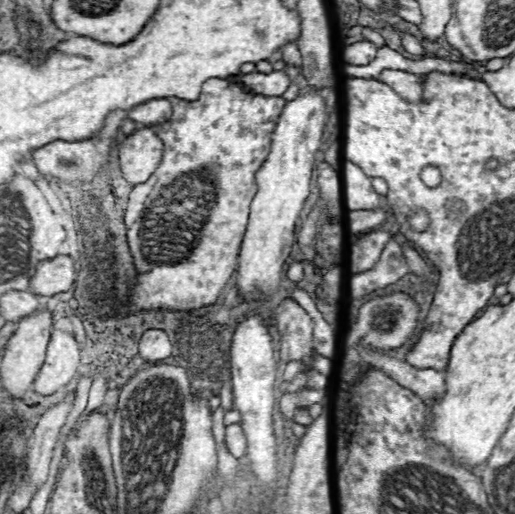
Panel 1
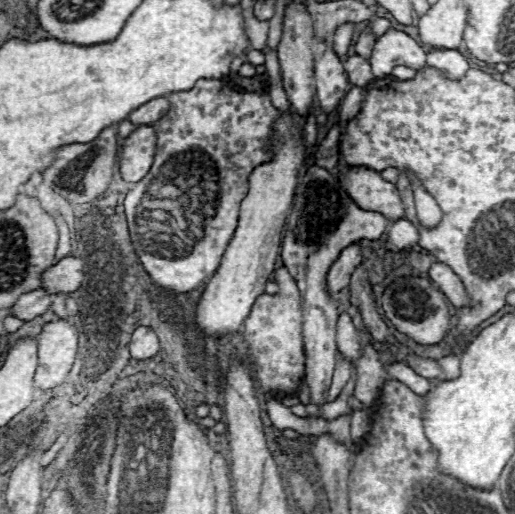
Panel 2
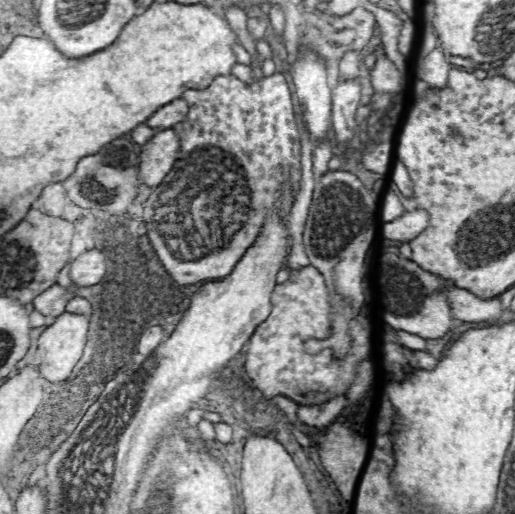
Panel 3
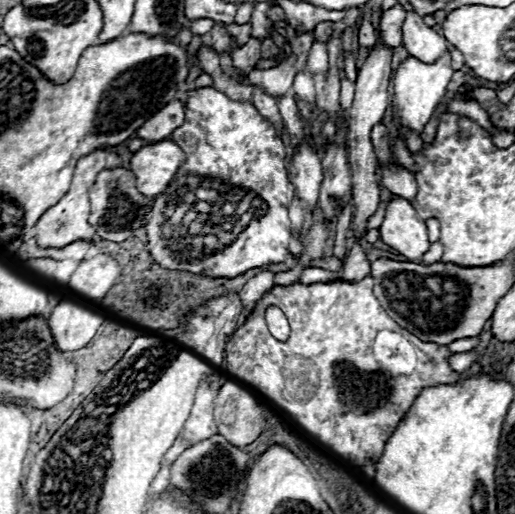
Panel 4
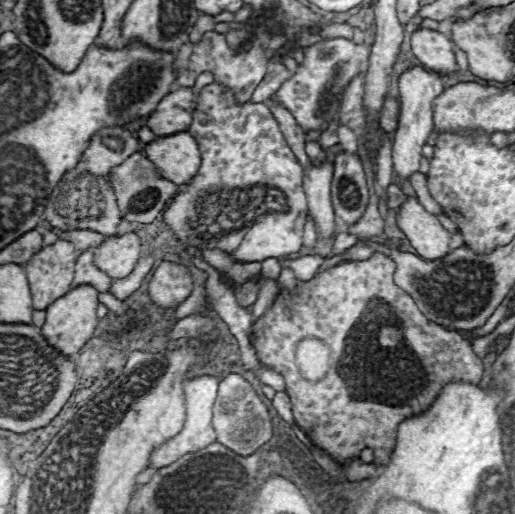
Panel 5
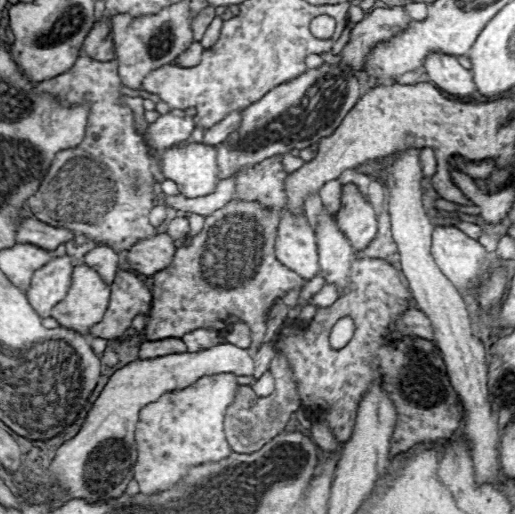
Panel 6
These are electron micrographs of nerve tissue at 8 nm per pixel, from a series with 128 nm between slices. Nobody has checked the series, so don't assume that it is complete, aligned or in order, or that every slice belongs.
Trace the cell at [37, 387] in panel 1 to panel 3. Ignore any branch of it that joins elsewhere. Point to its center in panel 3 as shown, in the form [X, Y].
[62, 343]

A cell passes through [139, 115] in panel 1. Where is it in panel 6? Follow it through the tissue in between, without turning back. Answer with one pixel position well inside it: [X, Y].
[173, 129]

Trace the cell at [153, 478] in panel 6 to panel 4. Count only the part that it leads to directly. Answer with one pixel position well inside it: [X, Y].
[200, 425]

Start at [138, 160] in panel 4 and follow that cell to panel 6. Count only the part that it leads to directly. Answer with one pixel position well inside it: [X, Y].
[194, 168]

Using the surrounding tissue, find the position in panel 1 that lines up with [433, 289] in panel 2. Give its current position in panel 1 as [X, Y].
[418, 290]

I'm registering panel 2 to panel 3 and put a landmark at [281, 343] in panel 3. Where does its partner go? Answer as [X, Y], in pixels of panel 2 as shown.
[266, 341]

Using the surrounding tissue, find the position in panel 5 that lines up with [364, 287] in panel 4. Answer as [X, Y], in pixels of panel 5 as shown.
[375, 272]

